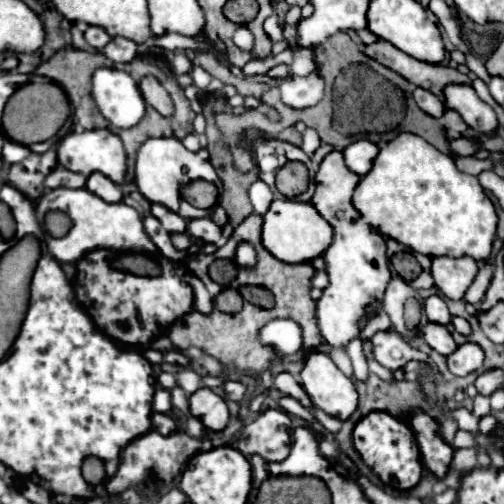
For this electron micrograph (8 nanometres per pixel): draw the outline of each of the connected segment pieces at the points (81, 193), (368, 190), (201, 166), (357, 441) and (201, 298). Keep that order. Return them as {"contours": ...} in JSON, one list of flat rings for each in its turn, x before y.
{"contours":[[[58,187,52,191,46,191,40,197,40,203,36,207,38,219,44,219,48,211,64,211,72,219,72,231,62,239,44,239,46,249,50,255,60,263,76,263,84,253,94,249,118,249,118,251,140,251,148,255,158,255,156,245,150,241,150,237,144,231,142,217,136,209,128,207,126,203,106,203,98,195,92,195,86,187,82,189,68,189]],[[400,133,394,141,386,143,380,149,372,169,356,185,352,205,372,225,374,231,378,231,382,237,394,239,410,247,414,253,422,253,428,257,474,257,476,261,482,261,492,251,498,217,478,179,458,171,452,157,444,155,434,145,414,133]],[[168,137,168,139,148,139,140,149,136,157,136,187,138,191,150,201,150,203,160,203,166,209,178,213,184,219,200,219,200,217,210,217,210,209,196,209,192,207,180,193,180,189,196,179,204,179,210,183,216,183,222,187,222,181,218,179,214,167,200,159,196,153,188,151,180,139]],[[372,411,370,415,366,415,354,429,354,447,384,485,390,485,400,491,408,491,418,485,424,469,418,441,410,425,400,421,398,417,386,411]],[[192,277,192,287,194,287,194,295,196,295,196,309,204,315,208,315,212,309,214,309,214,303,212,303,212,297,210,293,206,291,204,283,198,279,198,277]]]}

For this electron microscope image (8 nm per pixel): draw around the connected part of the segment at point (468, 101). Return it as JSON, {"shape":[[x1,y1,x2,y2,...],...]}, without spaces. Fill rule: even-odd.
{"shape":[[450,83,444,87,442,97,444,97,444,105,460,113,460,117,468,123,468,127,472,127,480,137,492,135,496,131,498,119,494,109,476,95,472,85]]}

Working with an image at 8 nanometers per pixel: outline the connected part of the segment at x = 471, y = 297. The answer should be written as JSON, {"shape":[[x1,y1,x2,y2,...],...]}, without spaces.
{"shape":[[480,263,480,273,478,277,474,279,474,283,470,285,470,289,466,291,466,301,472,303,472,305,478,305,488,289,488,283,492,279,492,265,486,265,486,263]]}

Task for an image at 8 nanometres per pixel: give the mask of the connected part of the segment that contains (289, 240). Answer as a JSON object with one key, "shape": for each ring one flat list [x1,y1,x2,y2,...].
{"shape":[[274,199,268,213,264,215,262,245,268,253,284,263,310,263,312,259,324,255,332,243,330,223,310,205,300,201,278,201]]}

